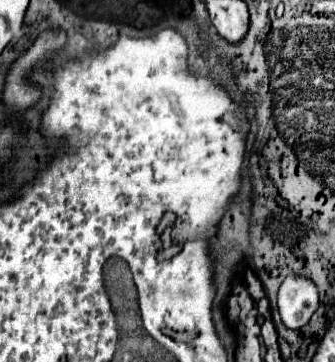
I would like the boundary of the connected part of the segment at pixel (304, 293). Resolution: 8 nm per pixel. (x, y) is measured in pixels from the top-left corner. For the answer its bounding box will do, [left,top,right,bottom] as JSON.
[277,277,319,329]

